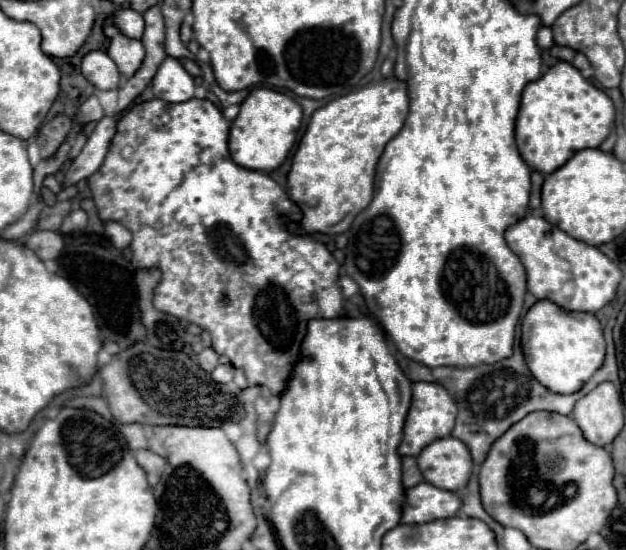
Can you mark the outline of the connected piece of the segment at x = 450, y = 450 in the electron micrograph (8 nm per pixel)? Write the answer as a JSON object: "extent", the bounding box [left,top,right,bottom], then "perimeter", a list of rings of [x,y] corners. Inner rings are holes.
{"extent":[418,437,472,491],"perimeter":[[[444,437],[418,455],[418,465],[428,483],[446,491],[458,491],[470,481],[472,455],[460,439]]]}

